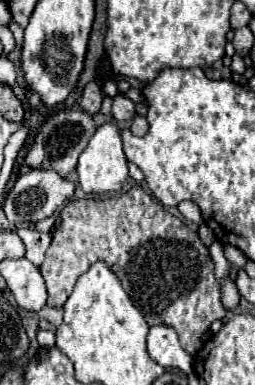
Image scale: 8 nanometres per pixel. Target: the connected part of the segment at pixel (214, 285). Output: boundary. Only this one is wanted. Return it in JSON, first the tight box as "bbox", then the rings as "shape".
{"bbox":[40,185,226,355],"shape":[[[134,185],[118,199],[72,199],[66,203],[40,267],[48,289],[48,305],[62,307],[80,273],[98,259],[106,261],[118,275],[146,323],[174,327],[182,347],[190,355],[202,347],[200,335],[216,319],[226,317],[220,299],[220,281],[214,275],[208,247],[196,231],[164,211],[140,185]]]}

